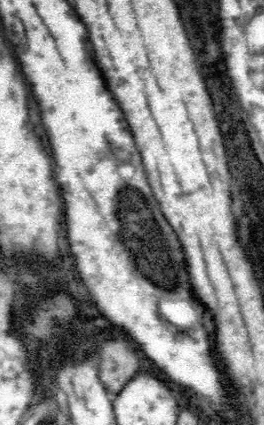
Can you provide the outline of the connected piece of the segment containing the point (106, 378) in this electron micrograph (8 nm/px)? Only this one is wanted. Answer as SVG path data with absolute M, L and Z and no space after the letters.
M122 333L122 338L108 338L108 340L103 340L101 347L99 348L99 365L98 365L98 377L102 382L102 385L109 389L109 392L112 396L115 396L119 393L119 390L122 390L122 387L127 382L128 379L131 379L135 370L140 368L140 358L138 354L134 352L135 344L130 340L124 338L126 336Z

